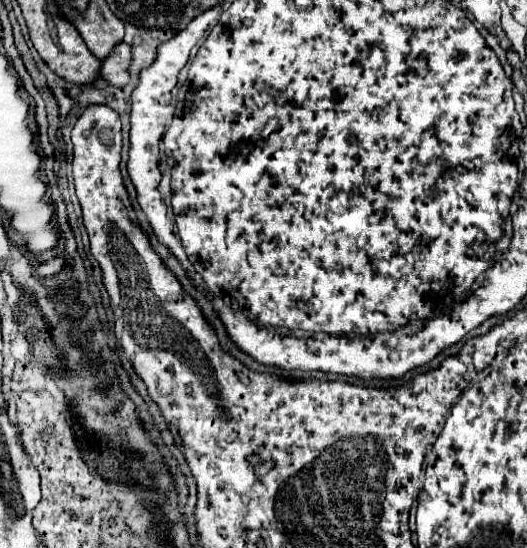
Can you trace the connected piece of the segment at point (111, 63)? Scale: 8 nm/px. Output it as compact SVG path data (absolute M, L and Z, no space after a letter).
M120 43L108 61L102 61L102 79L106 79L114 87L124 87L130 81L130 63L132 63L132 49L126 43Z

